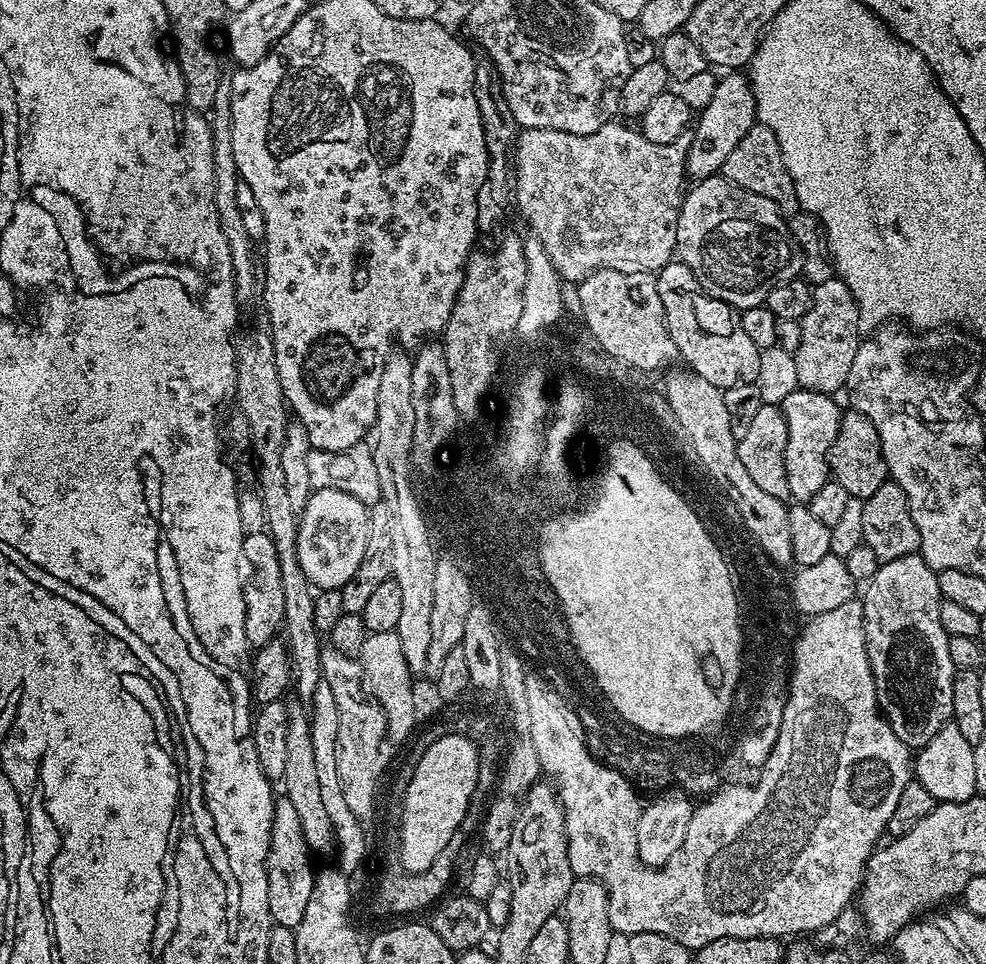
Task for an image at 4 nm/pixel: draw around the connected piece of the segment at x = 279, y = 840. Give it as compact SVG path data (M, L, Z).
M287 798L277 799L272 817L272 837L268 847L268 901L273 921L287 928L295 929L306 914L306 902L310 902L316 872L312 868L313 857L304 841L298 814Z

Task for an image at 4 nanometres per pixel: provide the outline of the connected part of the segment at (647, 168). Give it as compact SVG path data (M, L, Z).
M617 122L603 124L594 134L566 134L562 130L542 130L541 128L526 128L516 140L516 172L514 168L514 204L520 207L522 215L528 219L533 228L535 239L542 242L546 254L560 271L561 279L566 282L585 280L591 272L598 272L602 268L609 268L615 272L642 272L655 274L662 271L677 255L676 231L682 197L686 192L686 165L688 163L688 144L657 144L650 142L635 127L623 128Z

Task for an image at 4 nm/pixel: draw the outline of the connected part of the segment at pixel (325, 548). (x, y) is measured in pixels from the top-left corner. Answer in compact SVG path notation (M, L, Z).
M315 489L309 495L306 506L298 514L299 528L297 530L298 562L305 572L309 585L317 584L320 590L340 590L350 584L356 577L358 566L362 566L362 558L366 554L370 519L368 520L369 505L338 489Z

